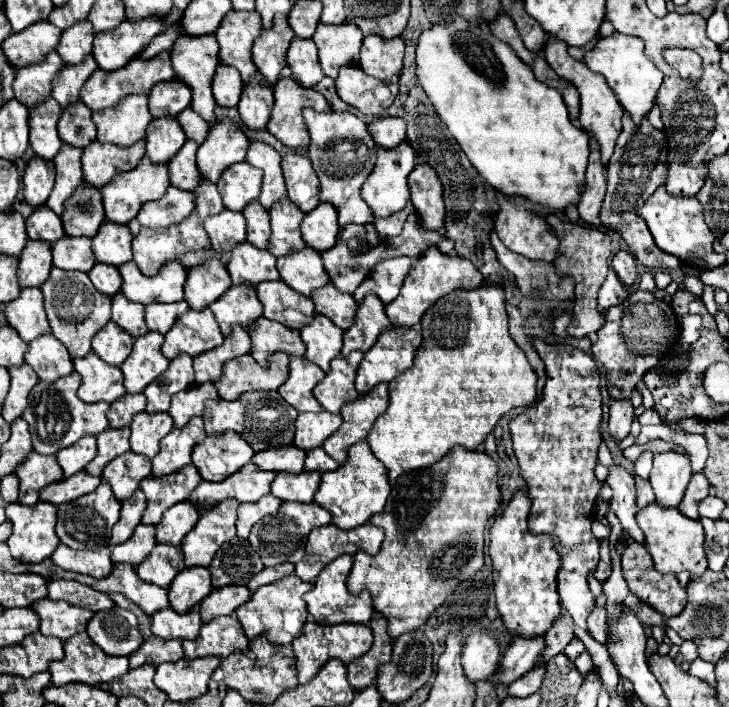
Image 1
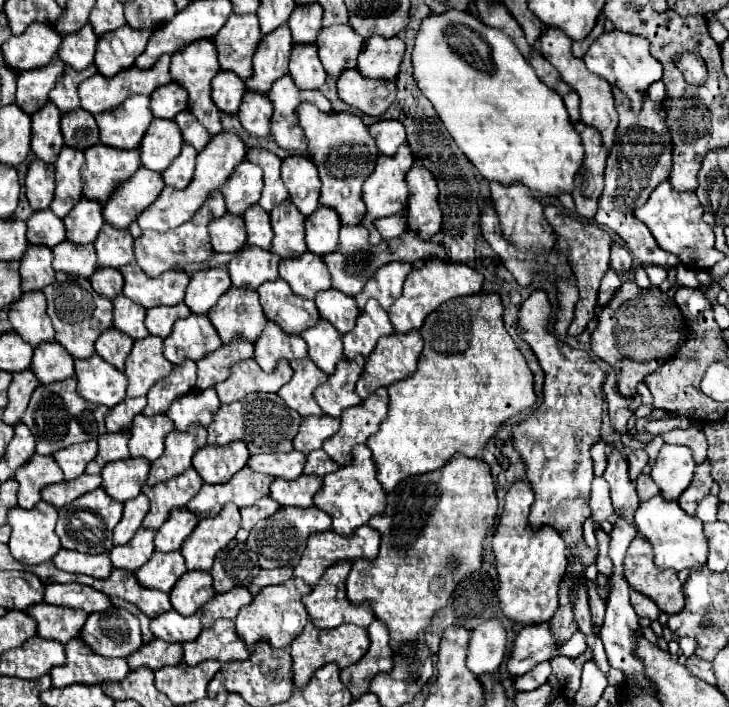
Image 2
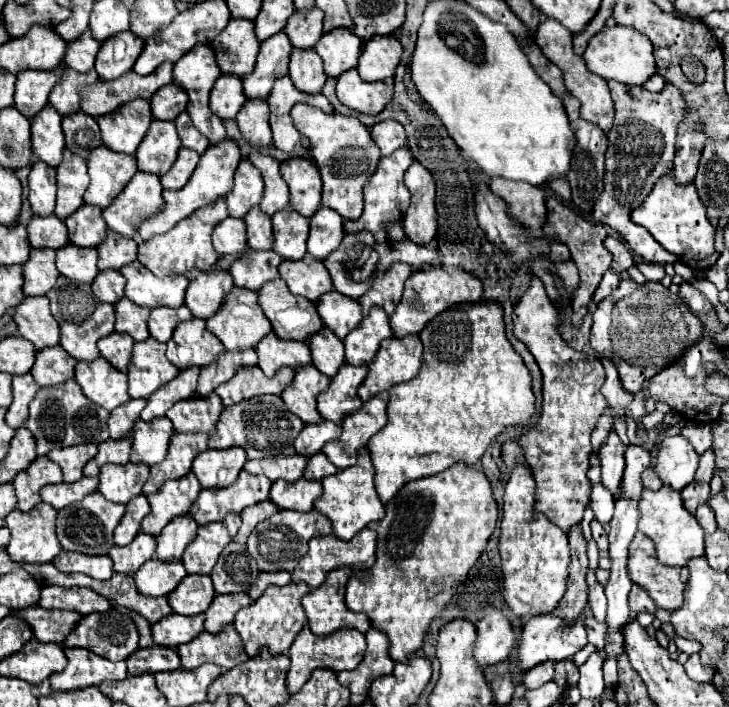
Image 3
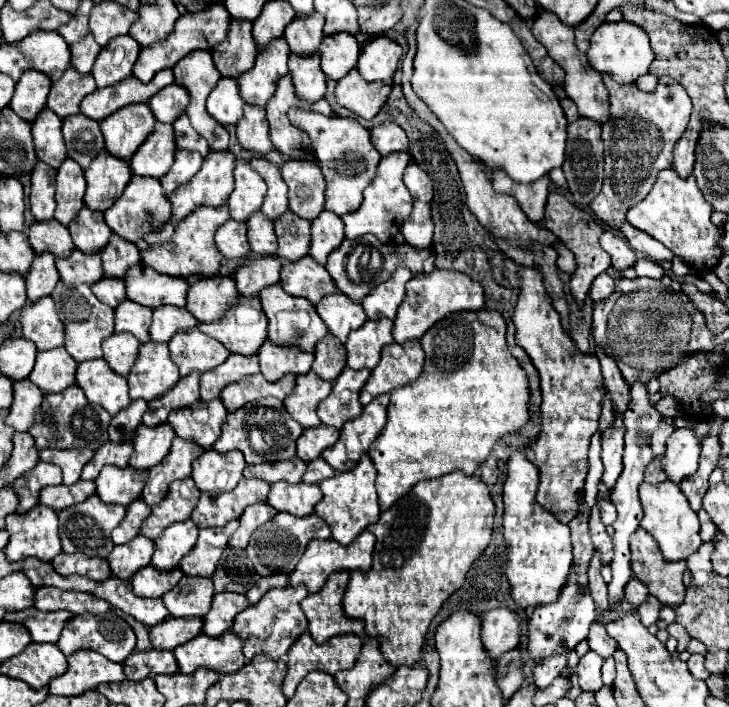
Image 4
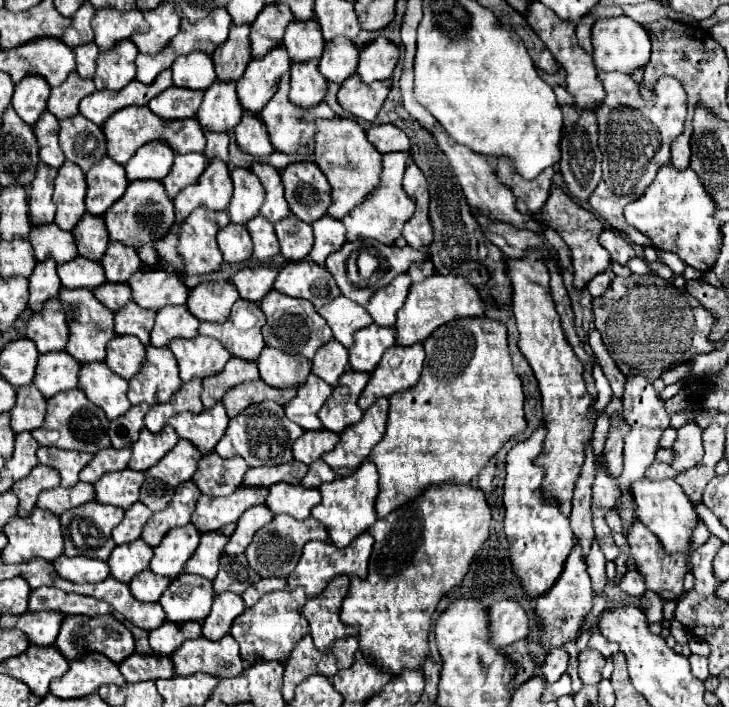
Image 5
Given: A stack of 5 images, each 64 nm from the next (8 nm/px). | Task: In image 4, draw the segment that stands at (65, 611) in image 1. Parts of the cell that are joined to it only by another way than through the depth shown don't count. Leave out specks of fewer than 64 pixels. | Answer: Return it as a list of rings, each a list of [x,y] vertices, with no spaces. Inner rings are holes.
[[[28,608],[20,612],[6,612],[4,620],[24,624],[34,642],[56,642],[60,638],[60,628],[64,628],[72,616],[72,612],[40,612],[36,608]]]

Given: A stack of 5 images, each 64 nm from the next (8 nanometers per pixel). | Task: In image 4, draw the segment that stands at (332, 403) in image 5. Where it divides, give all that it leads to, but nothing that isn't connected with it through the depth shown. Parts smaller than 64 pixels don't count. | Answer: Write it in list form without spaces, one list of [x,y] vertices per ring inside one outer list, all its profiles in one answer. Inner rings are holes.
[[[344,368],[344,372],[340,372],[340,376],[334,380],[334,388],[328,394],[328,398],[324,398],[318,404],[318,416],[324,424],[342,428],[344,422],[360,416],[362,412],[362,404],[358,400],[360,388],[366,384],[370,376],[370,370],[352,370],[352,368]]]

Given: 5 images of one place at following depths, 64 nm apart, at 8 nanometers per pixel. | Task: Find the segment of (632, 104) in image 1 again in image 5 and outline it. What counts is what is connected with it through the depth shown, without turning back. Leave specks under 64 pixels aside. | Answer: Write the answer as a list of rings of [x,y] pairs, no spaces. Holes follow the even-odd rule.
[[[628,16],[598,20],[592,28],[592,58],[598,70],[616,70],[624,74],[632,74],[638,68],[644,68],[650,60],[650,40],[648,32]]]

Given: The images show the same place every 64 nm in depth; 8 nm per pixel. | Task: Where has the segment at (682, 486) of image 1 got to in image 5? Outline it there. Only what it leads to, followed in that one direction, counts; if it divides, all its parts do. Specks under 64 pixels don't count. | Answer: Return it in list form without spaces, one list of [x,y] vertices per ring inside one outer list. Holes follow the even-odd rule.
[[[686,424],[678,428],[676,442],[672,444],[674,458],[672,458],[672,468],[676,472],[686,472],[698,464],[702,458],[702,428],[698,424]]]

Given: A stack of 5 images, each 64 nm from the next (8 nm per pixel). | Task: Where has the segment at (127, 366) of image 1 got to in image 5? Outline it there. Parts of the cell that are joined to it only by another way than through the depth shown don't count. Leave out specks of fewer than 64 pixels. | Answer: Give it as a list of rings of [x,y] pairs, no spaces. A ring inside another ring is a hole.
[[[146,346],[144,368],[130,380],[128,400],[136,404],[160,404],[170,402],[174,392],[182,386],[178,378],[178,364],[168,348]]]

